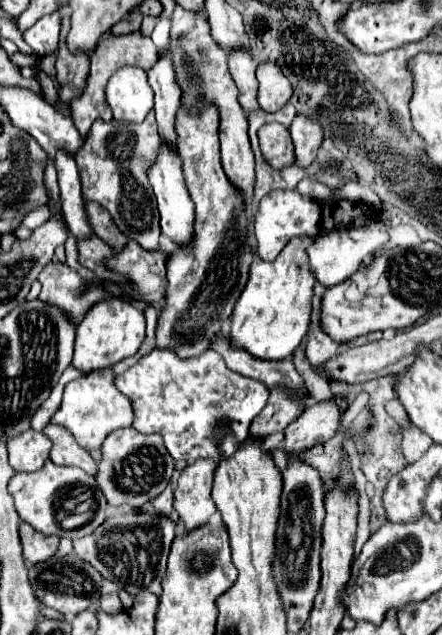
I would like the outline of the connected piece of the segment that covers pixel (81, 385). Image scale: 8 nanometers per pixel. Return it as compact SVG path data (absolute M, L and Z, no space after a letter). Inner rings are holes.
M105 368L69 382L63 392L63 402L51 418L53 424L61 424L69 428L75 440L79 442L79 446L89 452L99 450L101 442L109 432L117 428L127 428L133 424L133 404L125 398L125 394L117 390L113 380L115 380L113 372Z

